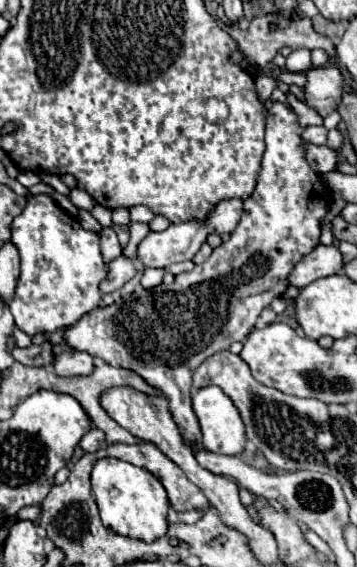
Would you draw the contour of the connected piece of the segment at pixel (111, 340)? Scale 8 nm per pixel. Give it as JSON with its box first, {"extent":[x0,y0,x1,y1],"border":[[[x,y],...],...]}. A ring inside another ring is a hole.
{"extent":[63,103,329,445],"border":[[[273,103],[265,125],[265,153],[257,177],[257,187],[245,199],[241,221],[229,239],[215,247],[205,263],[195,265],[195,269],[185,275],[177,275],[171,285],[137,289],[119,305],[113,303],[109,307],[97,307],[97,311],[89,311],[89,315],[83,315],[73,327],[65,327],[63,331],[63,339],[69,347],[87,351],[93,357],[101,357],[113,367],[131,369],[149,385],[161,389],[169,401],[169,411],[185,443],[201,445],[201,429],[191,409],[191,377],[195,369],[209,355],[229,349],[233,341],[245,341],[249,331],[255,327],[261,309],[285,293],[287,275],[295,263],[319,245],[319,221],[327,213],[329,193],[321,177],[305,161],[305,143],[301,139],[301,131],[303,127],[297,123],[297,115],[283,103]]]}

